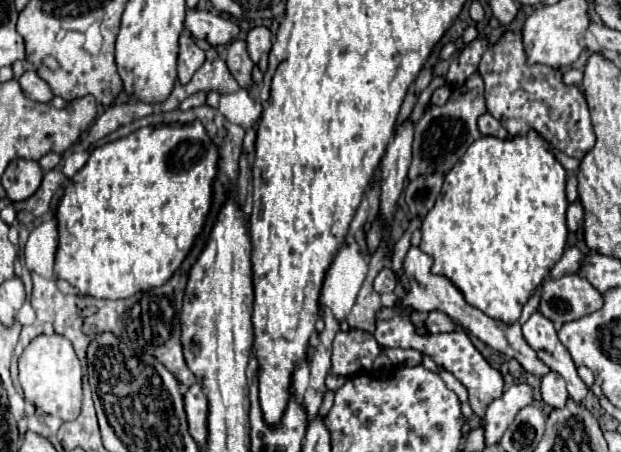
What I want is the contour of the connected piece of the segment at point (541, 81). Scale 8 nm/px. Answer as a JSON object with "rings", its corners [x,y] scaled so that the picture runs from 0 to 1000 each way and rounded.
{"rings":[[[839,60],[813,64],[800,95],[794,95],[775,126],[771,166],[781,179],[784,246],[826,299],[862,285],[894,330],[916,347],[936,352],[958,321],[958,294],[948,263],[945,219],[932,188],[910,188],[907,162],[881,144],[849,144],[845,104],[839,91]]]}

